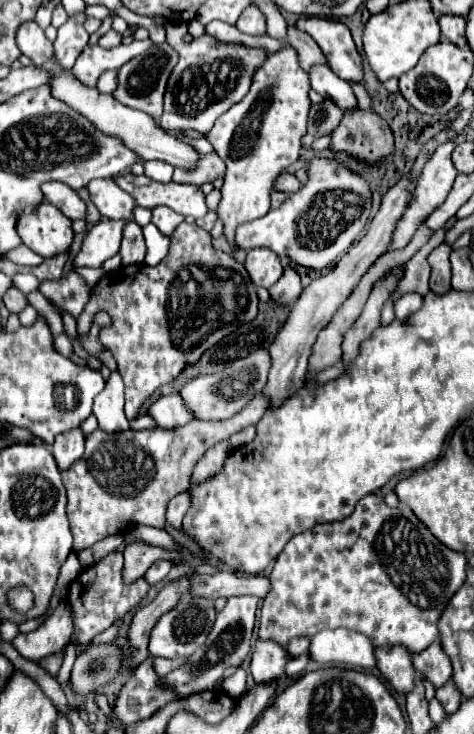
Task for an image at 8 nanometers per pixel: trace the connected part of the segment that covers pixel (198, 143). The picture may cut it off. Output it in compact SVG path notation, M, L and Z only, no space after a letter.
M176 134L178 138L184 138L184 142L188 142L188 144L192 144L192 146L196 146L196 150L200 150L200 154L210 154L210 152L214 152L214 148L212 148L212 144L206 140L206 138L200 138L200 140L192 140L192 138L186 138L184 134Z

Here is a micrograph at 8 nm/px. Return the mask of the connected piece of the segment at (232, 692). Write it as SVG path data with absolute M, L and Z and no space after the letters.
M238 668L232 676L228 676L224 680L224 690L232 698L238 698L244 692L244 686L246 686L246 670L244 668Z

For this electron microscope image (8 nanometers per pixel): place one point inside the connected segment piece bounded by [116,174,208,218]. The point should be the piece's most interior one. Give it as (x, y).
(185, 199)

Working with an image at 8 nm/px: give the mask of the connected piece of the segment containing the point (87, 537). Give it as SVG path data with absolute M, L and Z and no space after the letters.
M256 394L240 414L224 422L200 422L190 420L176 430L122 430L106 434L96 428L86 438L84 456L68 470L62 470L62 482L68 494L68 520L74 536L74 550L80 552L102 538L118 532L126 532L132 526L146 524L164 528L164 510L180 492L190 486L190 476L196 462L216 442L228 440L234 432L256 424L270 408L270 400L264 394Z

